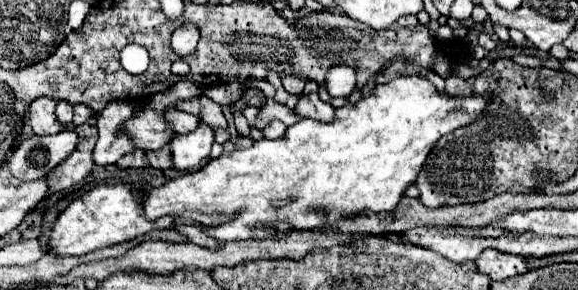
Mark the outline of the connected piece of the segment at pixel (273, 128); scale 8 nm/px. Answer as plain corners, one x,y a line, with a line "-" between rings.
271,121
267,127
263,127
263,137
265,139
279,139
283,133
285,133
285,129
287,129
287,125
285,123
281,123
281,121

